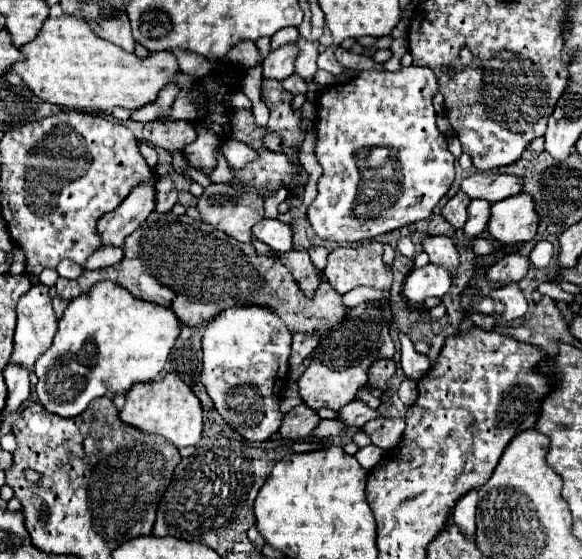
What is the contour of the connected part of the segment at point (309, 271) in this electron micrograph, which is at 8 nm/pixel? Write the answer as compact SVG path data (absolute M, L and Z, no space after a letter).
M291 250L291 252L285 252L285 254L279 254L279 260L281 260L283 266L289 268L293 280L299 284L305 298L311 300L315 290L321 284L323 270L313 266L313 262L309 258L309 252L307 250Z

